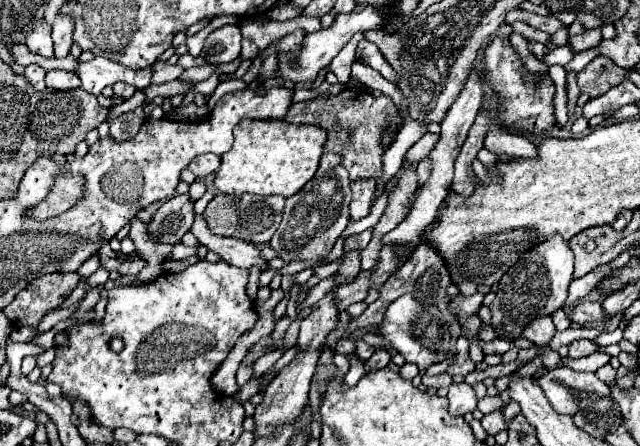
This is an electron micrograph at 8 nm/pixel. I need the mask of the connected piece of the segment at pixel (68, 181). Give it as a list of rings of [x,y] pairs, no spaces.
[[[81,173],[57,175],[49,195],[33,209],[27,209],[27,217],[33,217],[37,221],[57,217],[75,207],[83,199],[83,193],[85,193],[85,177]]]

